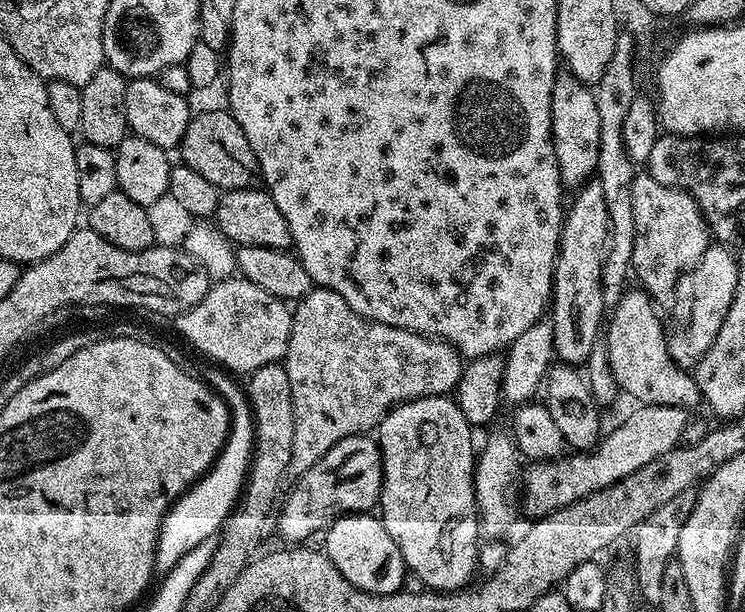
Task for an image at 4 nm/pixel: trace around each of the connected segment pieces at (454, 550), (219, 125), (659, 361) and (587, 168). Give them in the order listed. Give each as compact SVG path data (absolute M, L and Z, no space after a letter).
M451 395L427 396L417 400L408 400L405 404L399 404L397 408L392 408L382 418L378 426L378 443L380 445L380 457L384 463L384 477L380 487L380 498L378 501L378 515L381 522L386 526L386 534L394 538L398 550L404 559L404 567L409 573L412 572L421 580L425 589L434 592L457 592L460 588L467 588L473 583L472 575L478 572L478 554L482 543L482 525L480 513L476 510L476 457L477 449L472 449L472 433L474 428L468 424L466 417L462 414L458 404Z
M212 108L209 112L197 111L193 115L178 149L179 159L221 190L255 188L261 183L258 158L254 158L254 150L250 150L250 142L246 142L242 126L238 126L231 112L220 108Z
M633 290L625 291L624 296L618 302L618 306L616 308L611 309L610 315L606 320L606 331L603 333L602 342L608 347L608 361L610 362L610 370L614 374L614 378L616 379L616 383L618 385L619 391L621 393L624 392L628 396L633 396L636 399L635 403L637 405L641 404L661 404L662 406L674 406L675 408L686 408L689 410L695 409L694 406L697 403L698 405L702 400L702 388L698 383L697 377L696 380L692 377L693 373L691 371L685 370L683 368L679 368L676 363L672 361L670 358L670 354L668 353L667 347L660 346L660 348L656 348L656 323L659 322L660 316L656 311L658 311L657 305L654 303L651 296L648 295L647 292L643 290L635 290L636 292L632 292Z
M557 71L552 95L552 141L558 158L560 182L565 189L576 190L596 175L598 166L598 102L595 91L583 84L573 72Z

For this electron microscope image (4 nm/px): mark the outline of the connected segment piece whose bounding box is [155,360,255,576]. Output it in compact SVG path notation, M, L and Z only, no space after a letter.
M199 361L196 374L199 379L209 384L214 392L224 401L229 410L229 432L215 462L199 480L176 500L164 516L160 527L160 538L155 548L155 573L163 576L181 561L184 554L204 542L206 538L216 536L235 509L241 497L243 486L247 481L247 473L251 465L251 453L255 441L255 421L252 419L251 404L247 395L233 381L235 380L225 369Z

